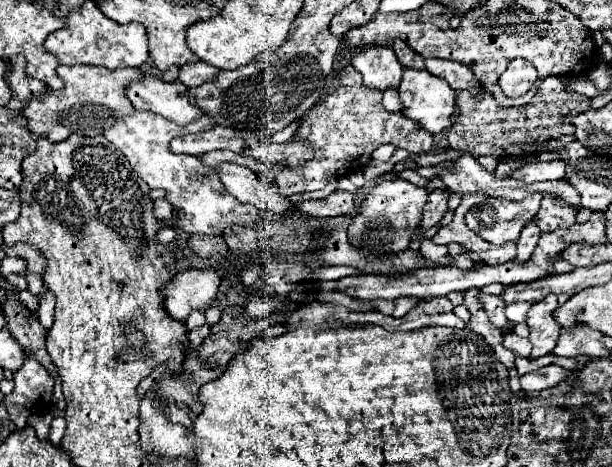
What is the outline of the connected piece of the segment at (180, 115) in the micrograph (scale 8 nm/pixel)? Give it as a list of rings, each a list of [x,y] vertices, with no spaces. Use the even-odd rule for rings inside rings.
[[[147,74],[147,78],[127,88],[127,96],[137,110],[161,114],[179,126],[187,126],[205,114],[197,106],[191,106],[189,90],[179,80],[169,84]]]

